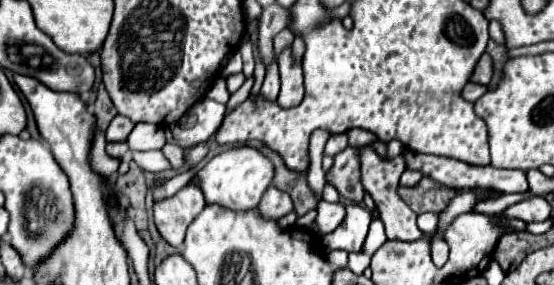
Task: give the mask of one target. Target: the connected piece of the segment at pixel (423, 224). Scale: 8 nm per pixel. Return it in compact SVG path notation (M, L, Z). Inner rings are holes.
M423 213L423 215L419 215L419 219L417 219L417 225L425 231L425 233L431 233L431 231L435 231L435 227L437 227L437 213Z

